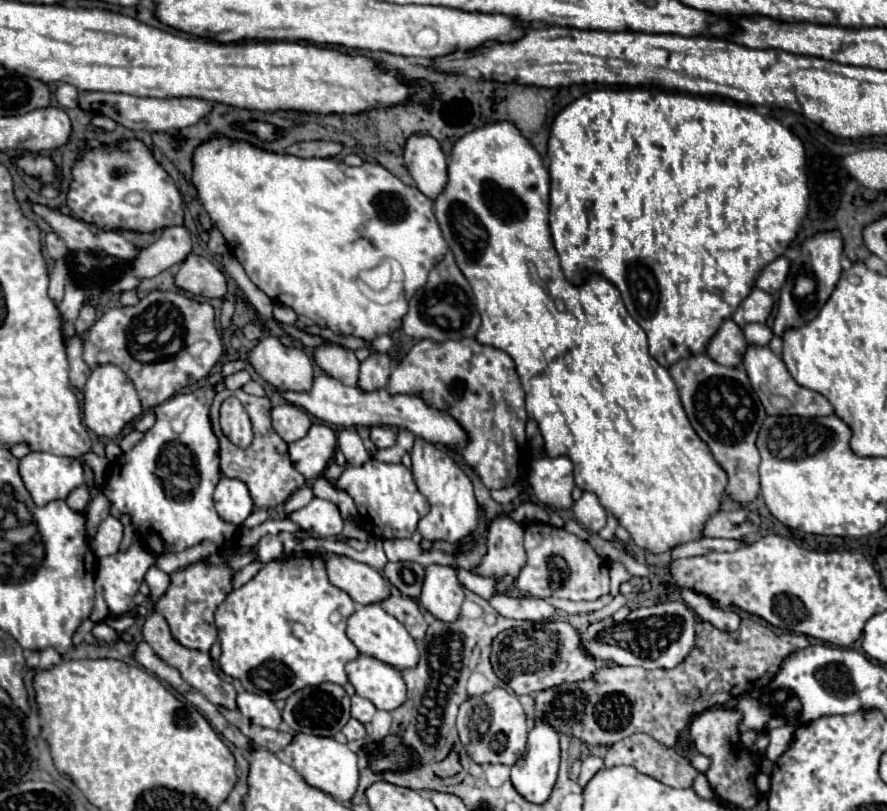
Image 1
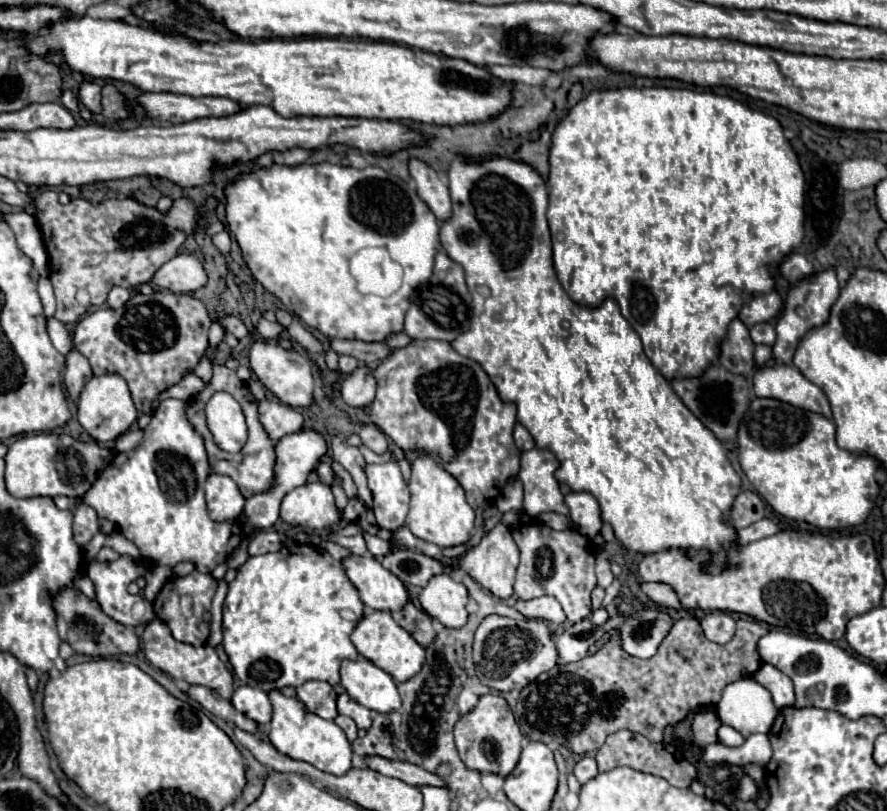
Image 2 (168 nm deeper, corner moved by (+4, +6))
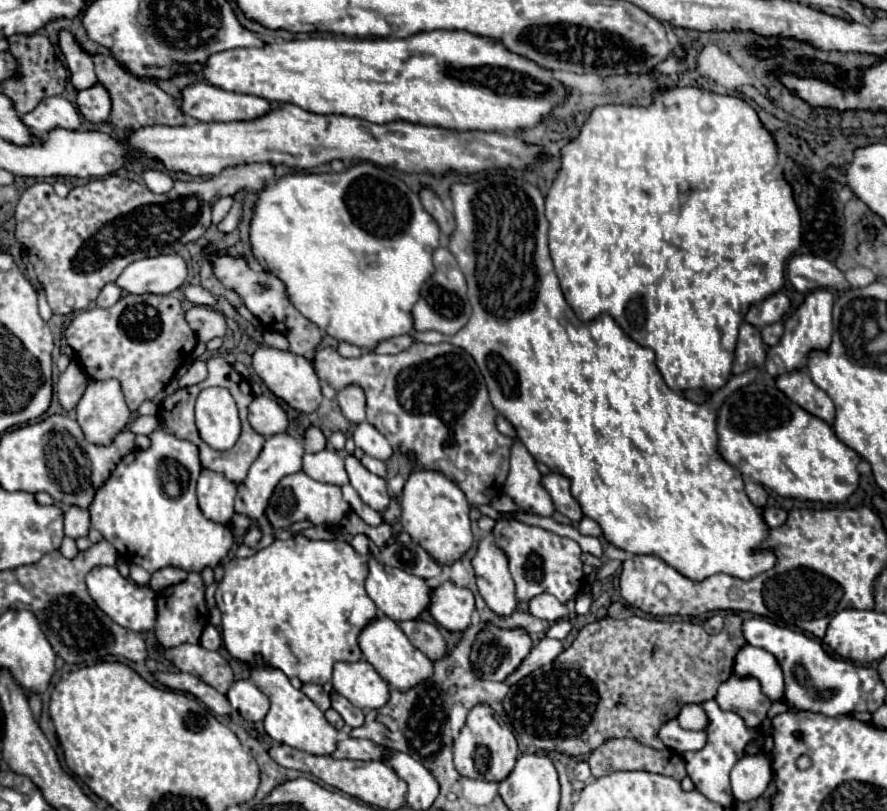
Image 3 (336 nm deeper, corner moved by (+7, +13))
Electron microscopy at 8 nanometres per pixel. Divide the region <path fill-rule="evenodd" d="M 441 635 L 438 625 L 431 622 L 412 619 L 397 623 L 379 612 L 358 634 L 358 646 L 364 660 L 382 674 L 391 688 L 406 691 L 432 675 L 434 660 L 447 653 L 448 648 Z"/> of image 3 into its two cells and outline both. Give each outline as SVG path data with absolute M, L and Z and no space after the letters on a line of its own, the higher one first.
M380 612L358 634L358 646L364 660L371 663L375 670L382 674L383 679L391 688L397 690L410 690L416 683L423 682L432 675L432 670L434 670L434 661L411 644L395 620L391 620L389 616Z
M421 619L404 620L398 625L411 644L430 660L434 661L447 653L448 648L438 625Z

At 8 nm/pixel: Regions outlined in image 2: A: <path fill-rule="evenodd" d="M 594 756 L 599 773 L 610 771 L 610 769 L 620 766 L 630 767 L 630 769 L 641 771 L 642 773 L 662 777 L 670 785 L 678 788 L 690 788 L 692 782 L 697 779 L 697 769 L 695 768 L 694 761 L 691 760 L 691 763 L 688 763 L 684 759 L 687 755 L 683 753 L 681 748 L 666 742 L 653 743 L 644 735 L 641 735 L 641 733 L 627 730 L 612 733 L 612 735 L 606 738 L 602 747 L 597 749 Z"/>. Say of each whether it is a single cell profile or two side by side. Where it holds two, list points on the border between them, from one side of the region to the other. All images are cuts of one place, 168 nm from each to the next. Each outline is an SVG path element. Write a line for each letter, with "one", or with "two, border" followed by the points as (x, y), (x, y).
A: one

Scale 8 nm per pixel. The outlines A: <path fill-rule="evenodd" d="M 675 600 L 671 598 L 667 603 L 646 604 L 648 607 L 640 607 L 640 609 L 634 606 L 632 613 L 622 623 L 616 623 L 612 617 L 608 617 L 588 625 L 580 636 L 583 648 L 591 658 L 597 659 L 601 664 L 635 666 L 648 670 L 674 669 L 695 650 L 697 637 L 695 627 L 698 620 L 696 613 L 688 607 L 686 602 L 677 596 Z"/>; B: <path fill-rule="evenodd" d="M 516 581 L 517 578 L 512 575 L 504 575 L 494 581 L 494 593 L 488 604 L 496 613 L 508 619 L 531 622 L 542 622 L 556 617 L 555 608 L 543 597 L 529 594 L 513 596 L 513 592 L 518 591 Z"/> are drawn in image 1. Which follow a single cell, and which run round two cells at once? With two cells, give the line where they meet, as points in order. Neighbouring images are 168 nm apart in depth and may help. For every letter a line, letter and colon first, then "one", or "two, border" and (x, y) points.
A: one
B: one

